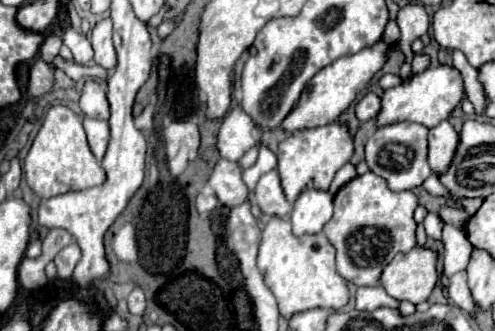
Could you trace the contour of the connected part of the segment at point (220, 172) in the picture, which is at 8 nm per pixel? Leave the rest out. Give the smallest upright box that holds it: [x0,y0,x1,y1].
[208,158,248,208]

